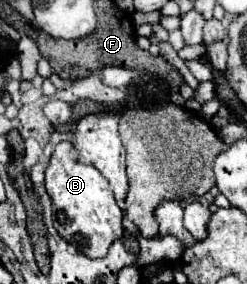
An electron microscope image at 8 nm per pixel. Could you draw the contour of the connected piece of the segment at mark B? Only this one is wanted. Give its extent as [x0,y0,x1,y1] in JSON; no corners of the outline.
[46,141,122,257]

